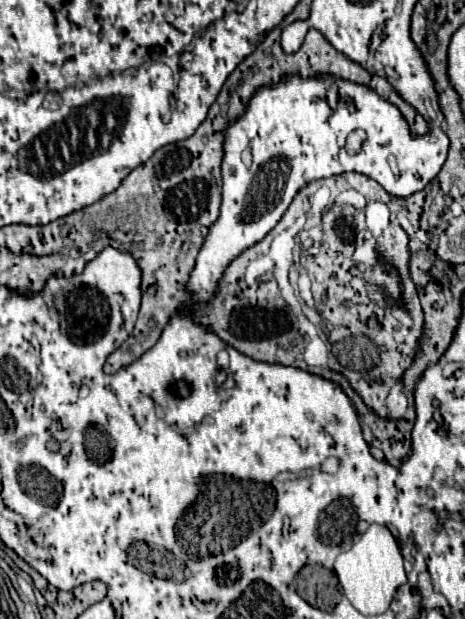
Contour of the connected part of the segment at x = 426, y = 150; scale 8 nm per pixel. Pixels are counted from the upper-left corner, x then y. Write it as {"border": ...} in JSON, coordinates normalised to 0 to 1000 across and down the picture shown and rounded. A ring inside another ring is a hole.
{"border":[[[622,123],[591,139],[557,142],[538,162],[531,181],[484,208],[471,352],[454,362],[449,378],[419,417],[419,433],[406,443],[398,472],[419,488],[454,491],[458,478],[471,472],[471,456],[484,443],[484,433],[523,404],[561,391],[604,355],[630,317],[673,291],[708,288],[738,278],[772,278],[815,294],[828,304],[828,310],[854,320],[875,320],[910,307],[944,281],[953,258],[961,255],[961,239],[966,239],[966,223],[944,207],[944,197],[927,194],[923,204],[931,216],[923,213],[914,220],[884,220],[880,204],[871,200],[871,191],[845,168],[837,168],[832,162],[819,162],[789,139],[733,129],[720,123],[686,123],[686,126]],[[763,207],[781,207],[789,213],[789,229],[785,229],[785,239],[768,252],[751,252],[742,242],[742,223]]]}

